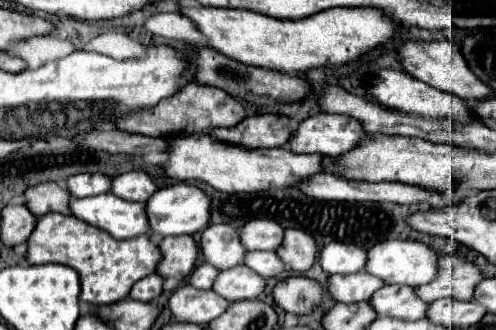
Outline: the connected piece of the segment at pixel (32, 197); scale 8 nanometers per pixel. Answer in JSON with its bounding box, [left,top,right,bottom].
[26,182,70,216]

